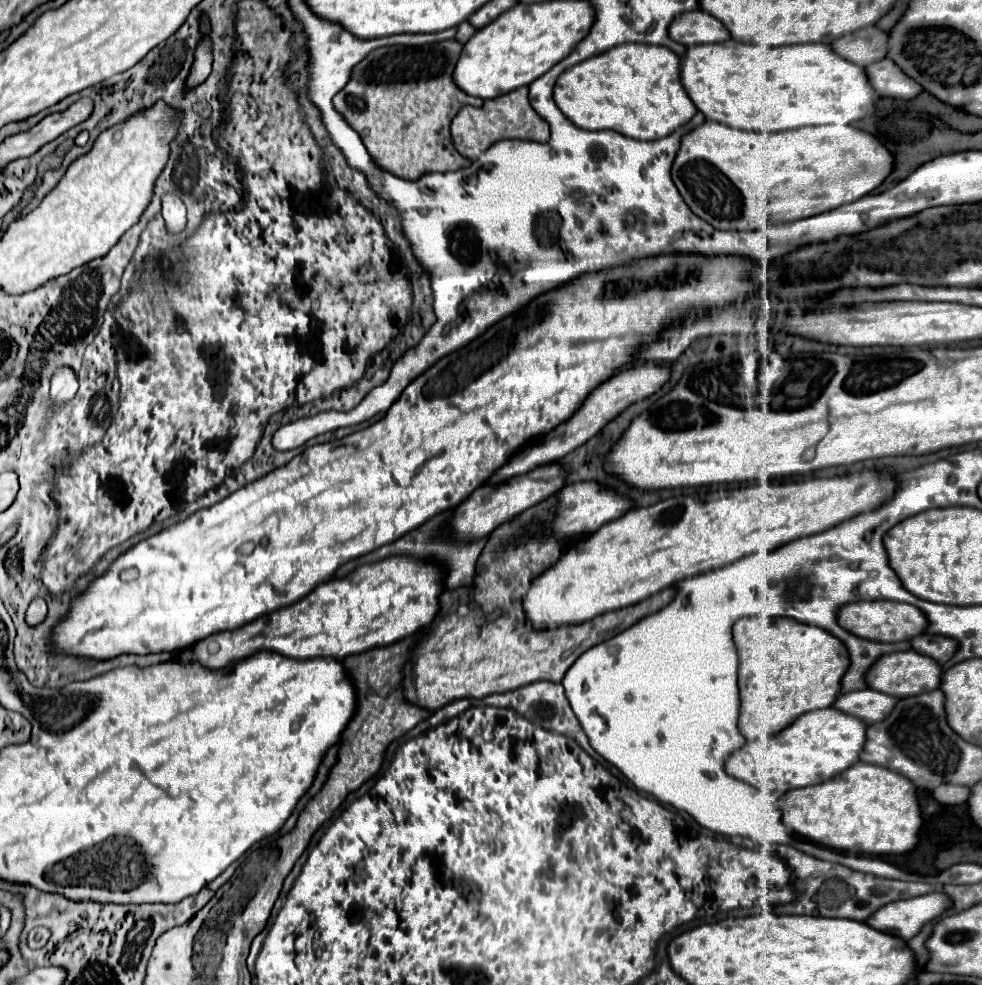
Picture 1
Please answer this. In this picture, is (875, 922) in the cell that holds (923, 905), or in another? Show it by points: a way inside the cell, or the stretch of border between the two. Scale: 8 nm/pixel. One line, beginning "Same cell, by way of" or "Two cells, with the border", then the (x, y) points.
Same cell, by way of (920, 907)

